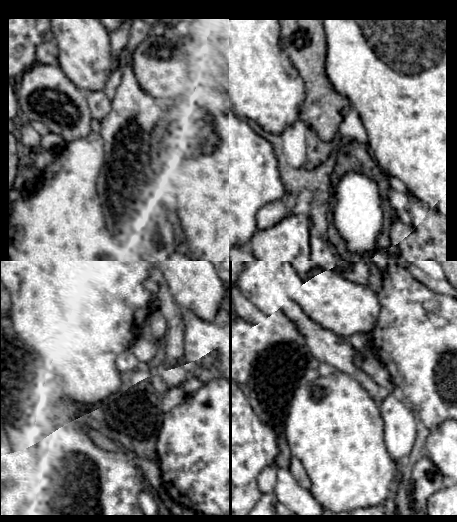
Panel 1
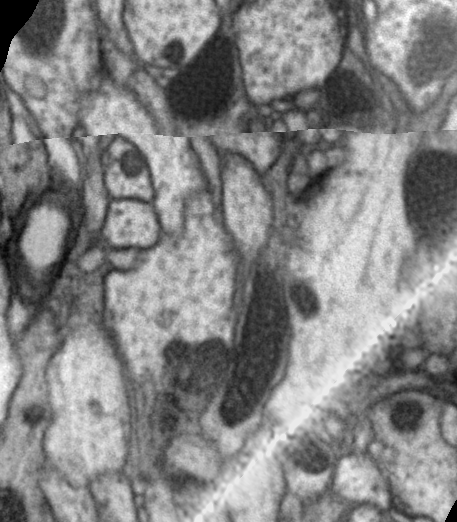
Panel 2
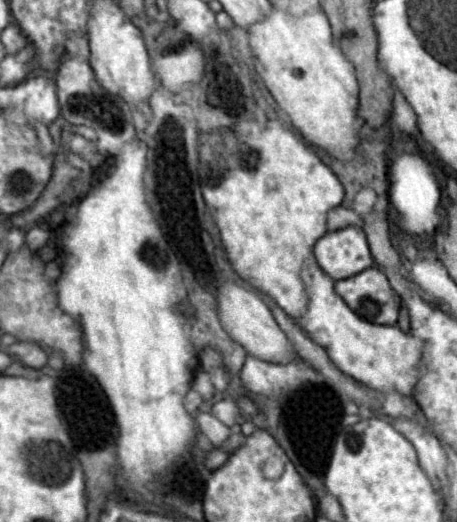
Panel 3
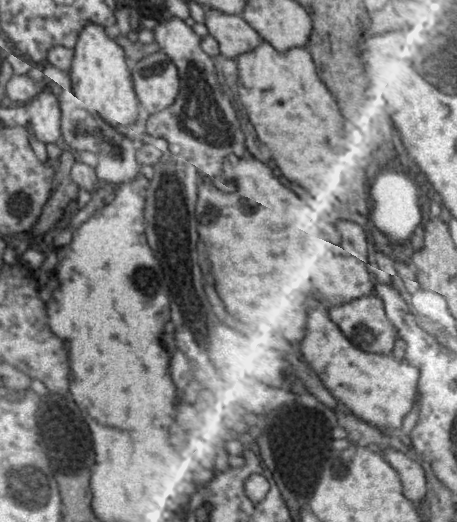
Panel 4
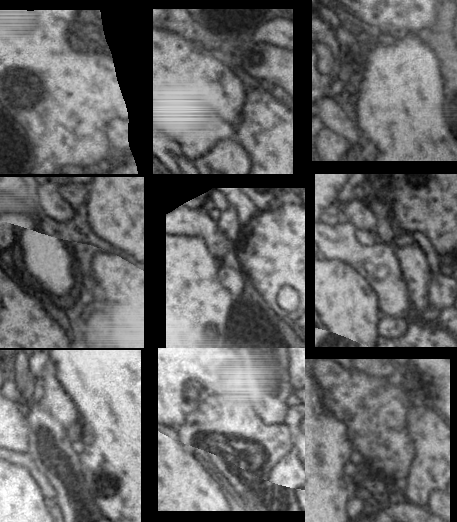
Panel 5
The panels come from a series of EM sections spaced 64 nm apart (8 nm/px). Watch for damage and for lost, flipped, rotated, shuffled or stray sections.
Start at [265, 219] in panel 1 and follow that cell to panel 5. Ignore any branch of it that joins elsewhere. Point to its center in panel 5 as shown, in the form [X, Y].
[74, 193]

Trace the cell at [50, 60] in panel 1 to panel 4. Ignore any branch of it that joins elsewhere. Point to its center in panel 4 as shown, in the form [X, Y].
[62, 58]

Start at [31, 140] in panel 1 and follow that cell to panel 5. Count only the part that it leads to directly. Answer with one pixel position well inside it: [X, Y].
[357, 212]

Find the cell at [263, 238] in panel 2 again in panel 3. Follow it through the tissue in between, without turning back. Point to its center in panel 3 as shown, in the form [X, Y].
[242, 313]

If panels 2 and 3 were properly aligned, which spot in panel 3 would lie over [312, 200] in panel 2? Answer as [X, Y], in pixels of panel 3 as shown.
[191, 353]

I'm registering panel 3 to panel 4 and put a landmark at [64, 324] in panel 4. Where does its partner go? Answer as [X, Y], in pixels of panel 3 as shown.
[76, 299]

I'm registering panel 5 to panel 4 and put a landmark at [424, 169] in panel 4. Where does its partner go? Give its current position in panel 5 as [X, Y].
[24, 289]

